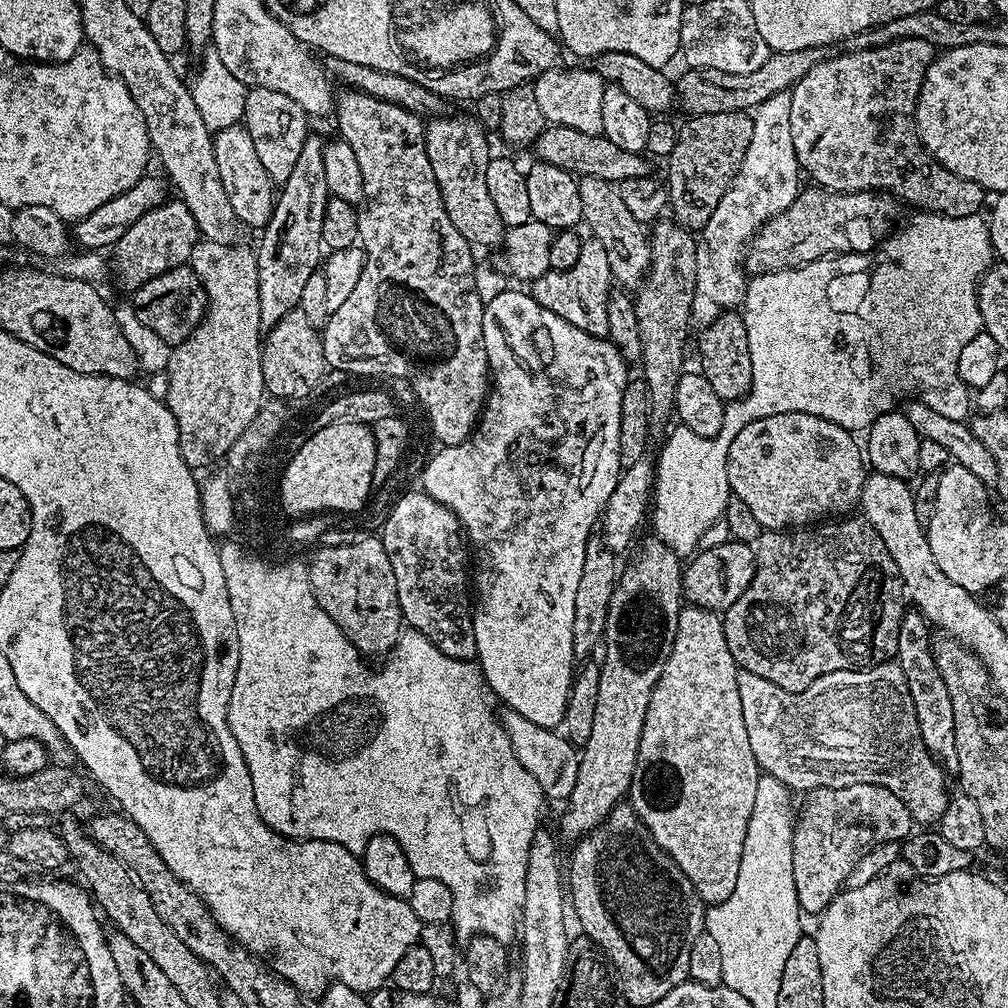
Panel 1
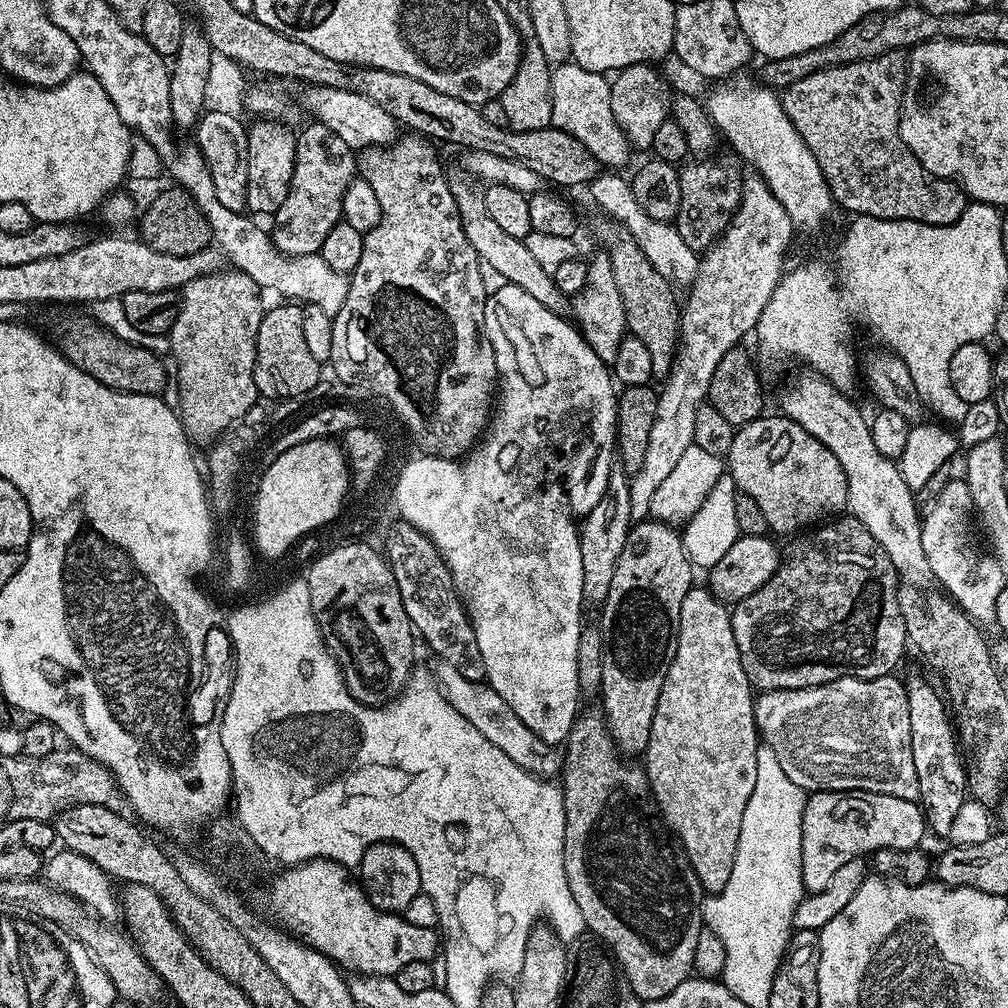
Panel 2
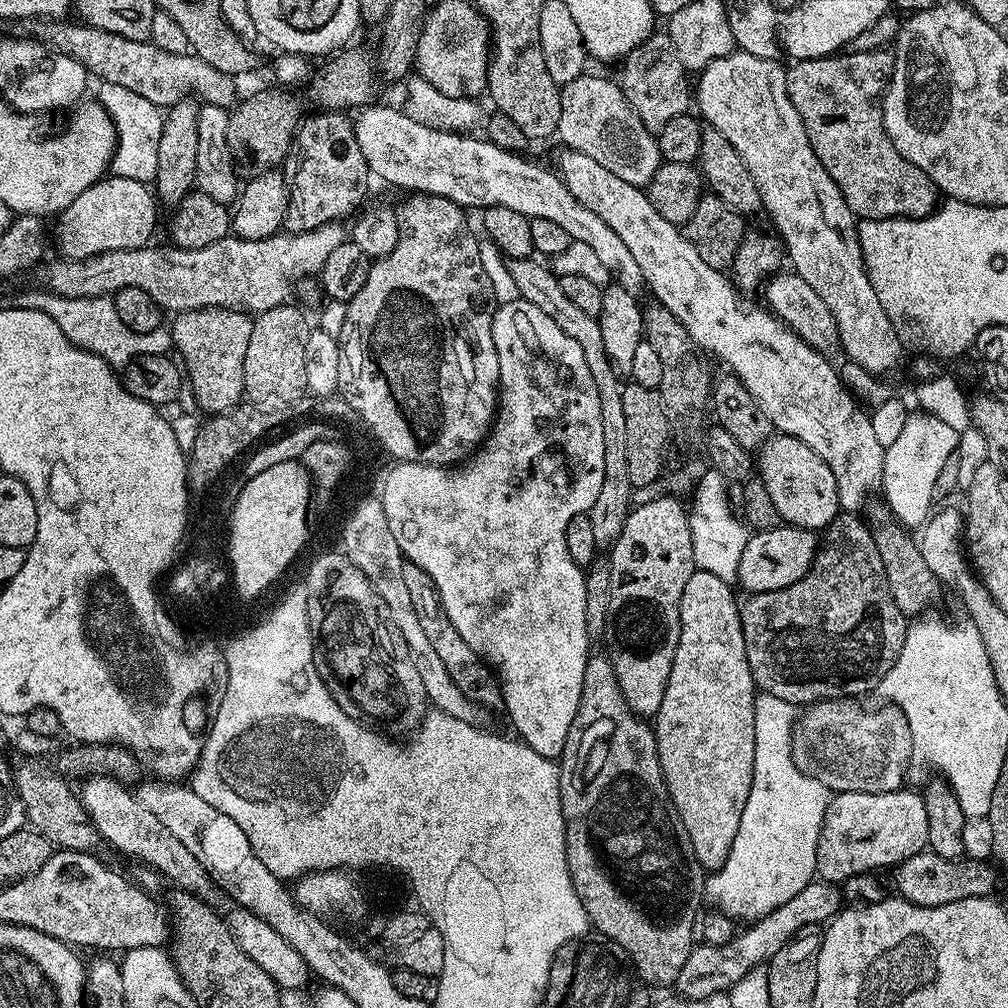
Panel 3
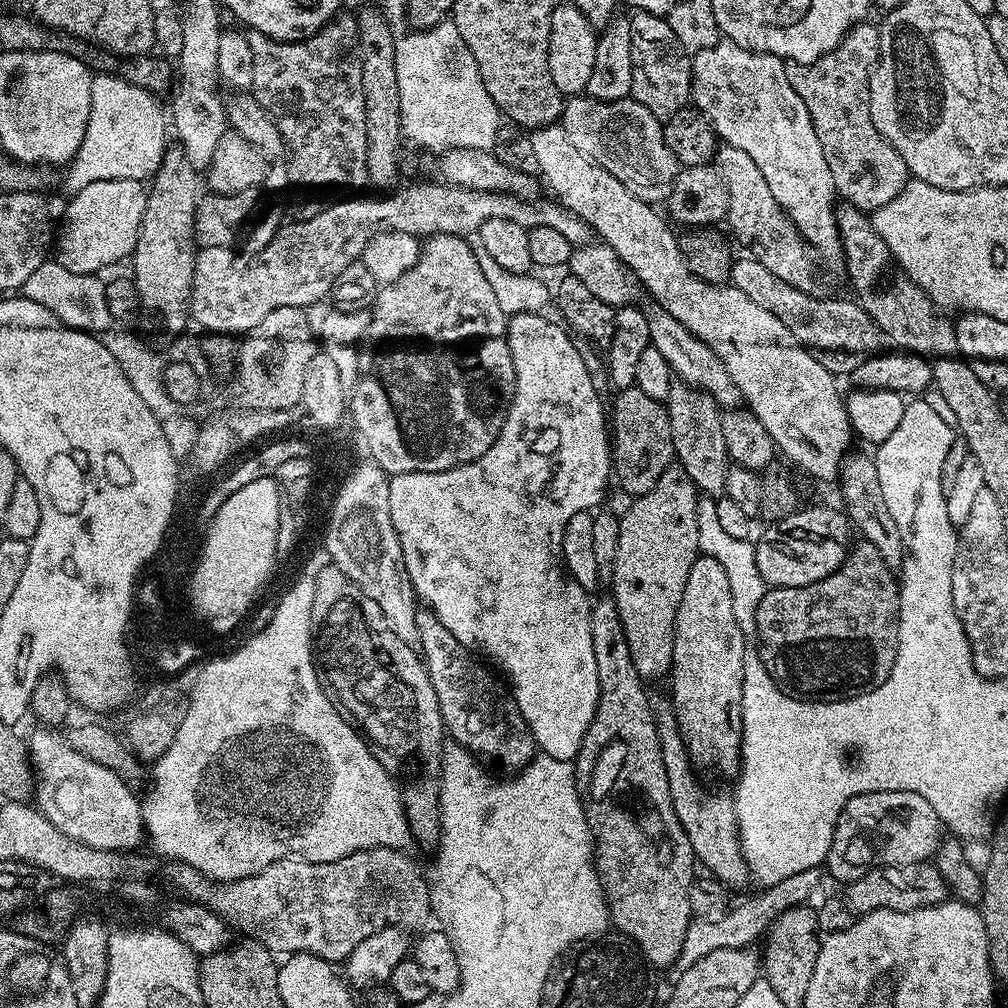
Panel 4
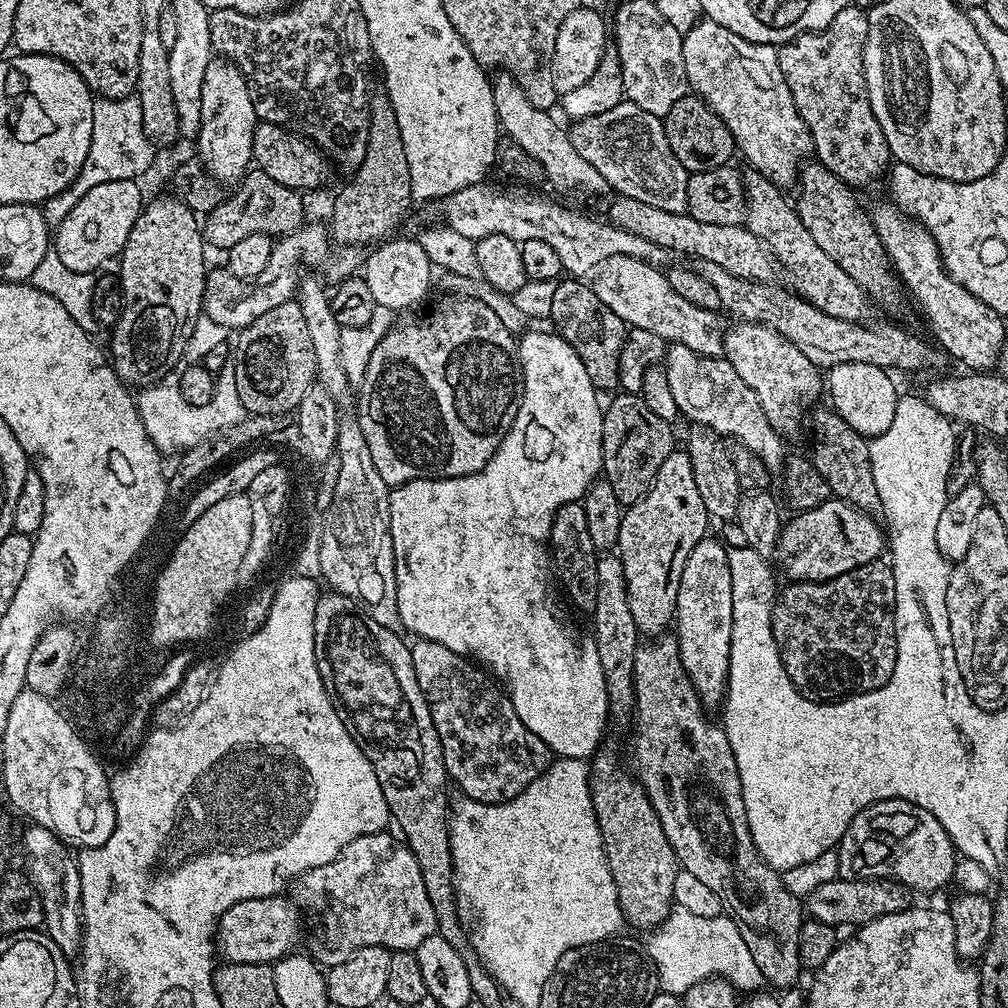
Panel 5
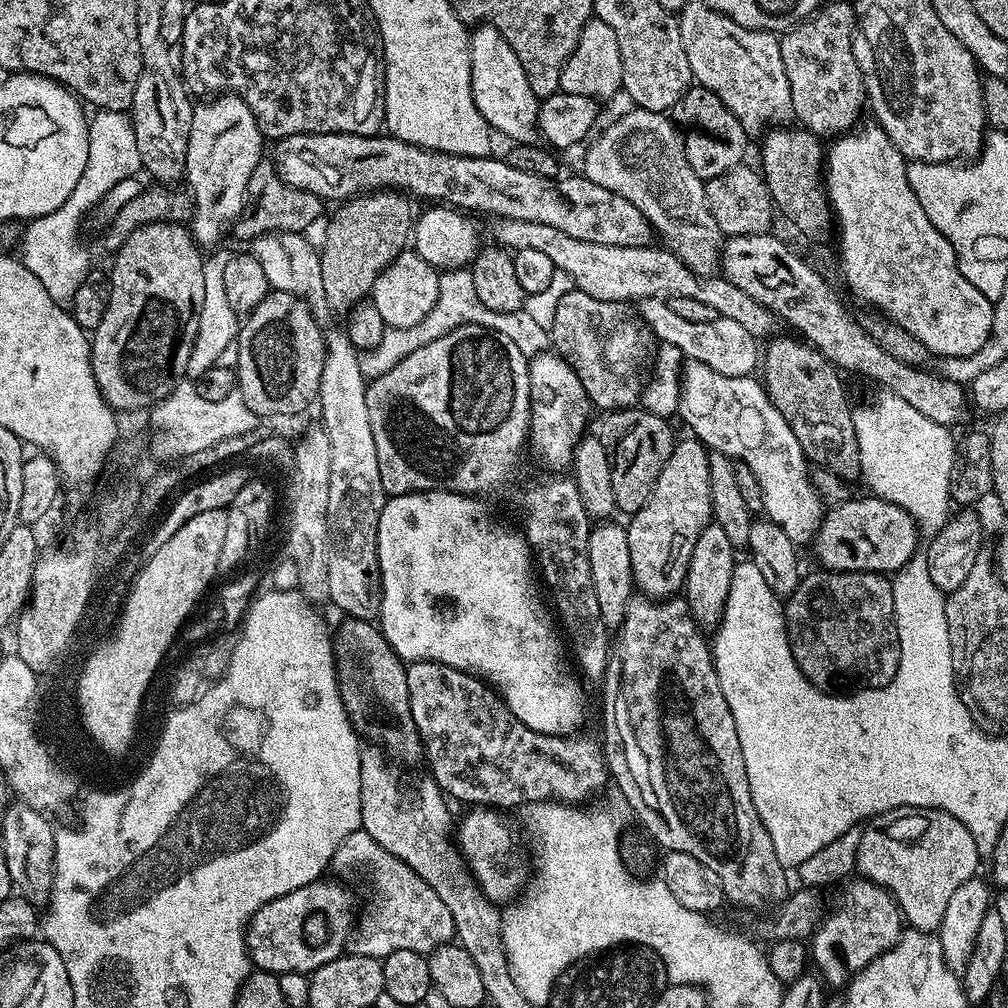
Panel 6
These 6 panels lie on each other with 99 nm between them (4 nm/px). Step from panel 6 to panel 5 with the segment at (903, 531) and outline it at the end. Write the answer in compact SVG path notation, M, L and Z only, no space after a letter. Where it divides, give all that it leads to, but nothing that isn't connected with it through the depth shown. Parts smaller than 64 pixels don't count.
M829 498L822 506L811 508L805 512L797 512L793 520L783 525L774 553L775 559L780 559L779 571L789 577L792 582L802 580L833 580L838 574L846 574L858 566L875 564L886 552L886 532L883 527L875 524L873 517L867 512L858 512L842 500Z

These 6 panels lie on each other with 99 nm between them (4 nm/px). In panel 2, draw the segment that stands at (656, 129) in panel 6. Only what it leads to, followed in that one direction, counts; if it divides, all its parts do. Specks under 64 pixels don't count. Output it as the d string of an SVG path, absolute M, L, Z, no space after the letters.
M575 62L555 65L550 78L551 127L578 138L605 169L620 170L628 160L630 145L614 118L614 110L610 110L611 89L609 77L603 72L591 72Z

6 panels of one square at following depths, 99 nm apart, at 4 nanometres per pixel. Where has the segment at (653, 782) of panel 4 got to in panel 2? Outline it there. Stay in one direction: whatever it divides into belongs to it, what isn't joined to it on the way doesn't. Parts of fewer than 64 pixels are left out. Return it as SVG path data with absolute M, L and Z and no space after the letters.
M586 712L577 715L575 722L572 723L566 747L562 752L562 779L564 778L562 791L564 793L564 817L566 818L564 869L566 870L566 878L570 886L570 894L574 894L574 902L578 902L578 910L582 910L585 929L595 939L608 945L612 955L616 957L617 962L620 964L621 972L630 982L636 997L641 1002L666 998L666 994L670 994L670 990L682 986L682 982L693 975L694 950L698 943L700 929L705 927L704 914L700 903L705 899L706 893L704 887L698 882L698 874L694 874L694 870L690 866L688 855L684 853L684 849L680 847L668 825L658 815L656 802L652 798L648 775L644 773L643 767L639 763L631 764L628 761L631 759L625 758L616 749L616 743L614 743L612 735L608 732L608 723L604 720L603 715L596 713L595 716L592 712Z

